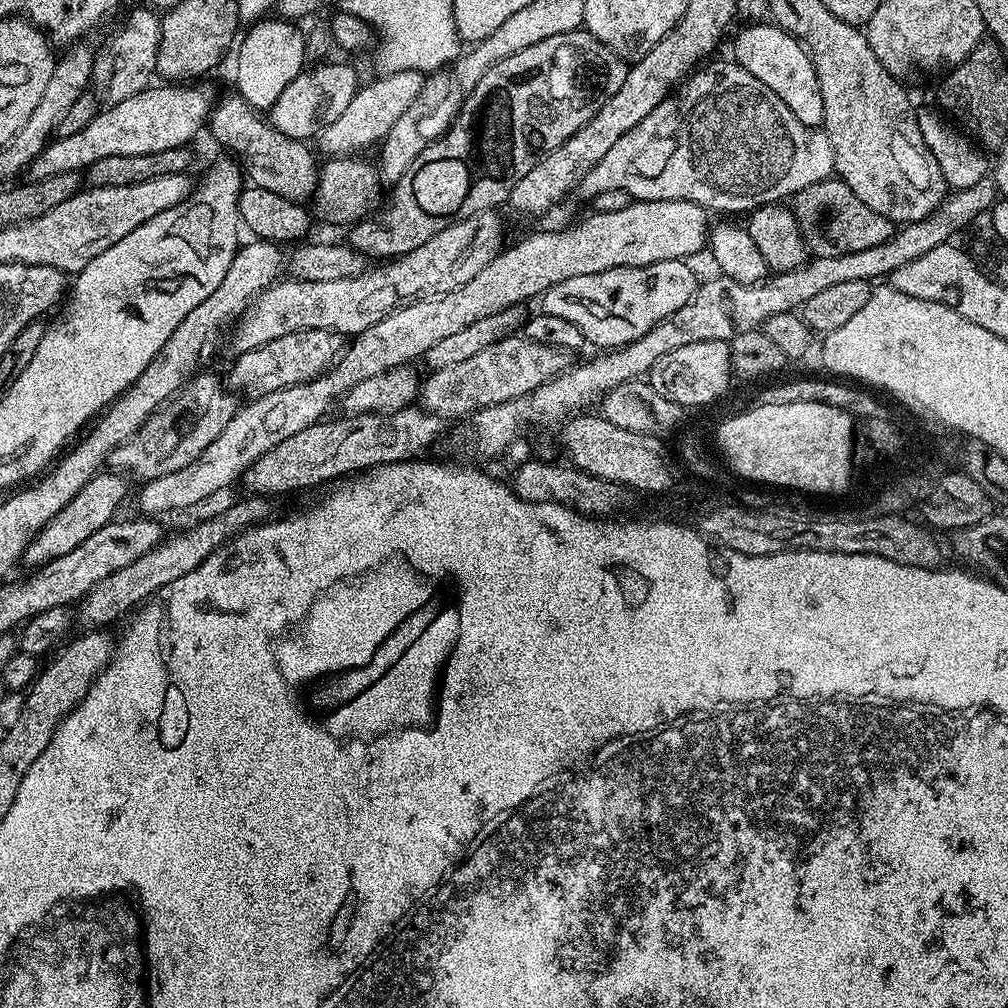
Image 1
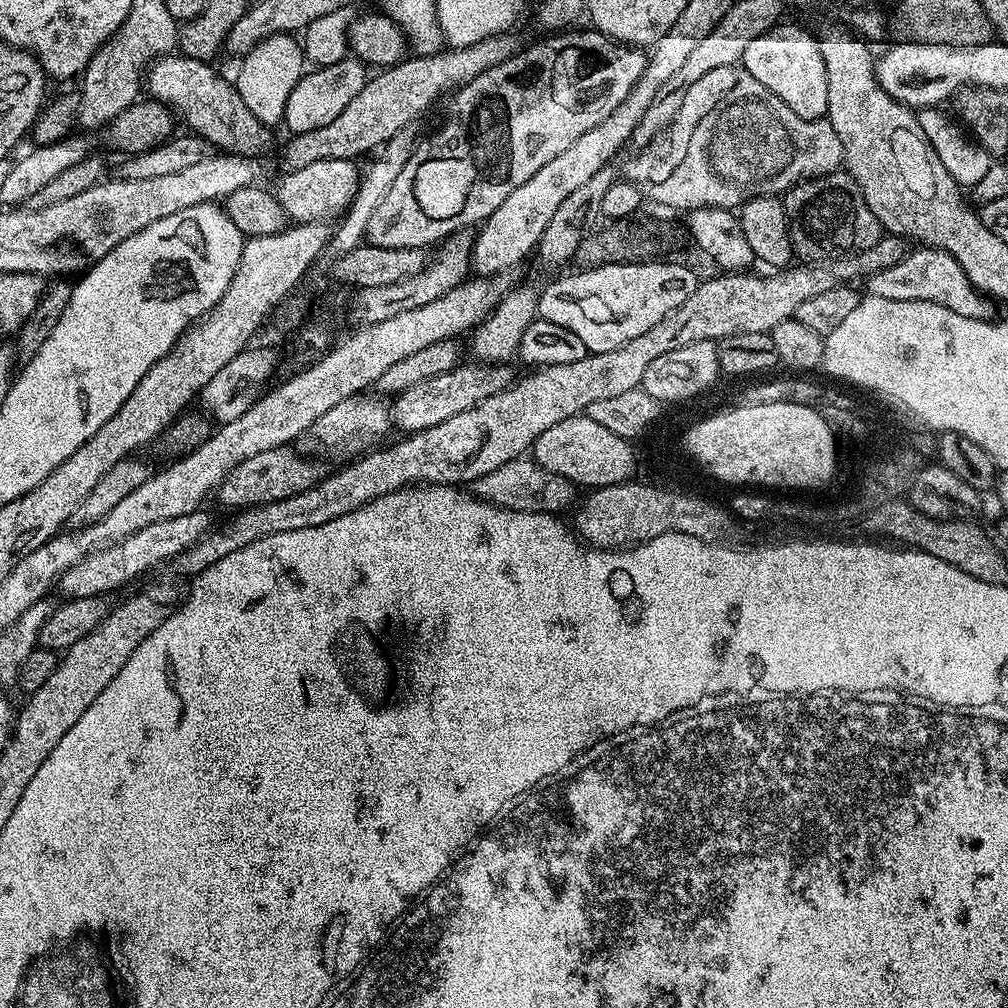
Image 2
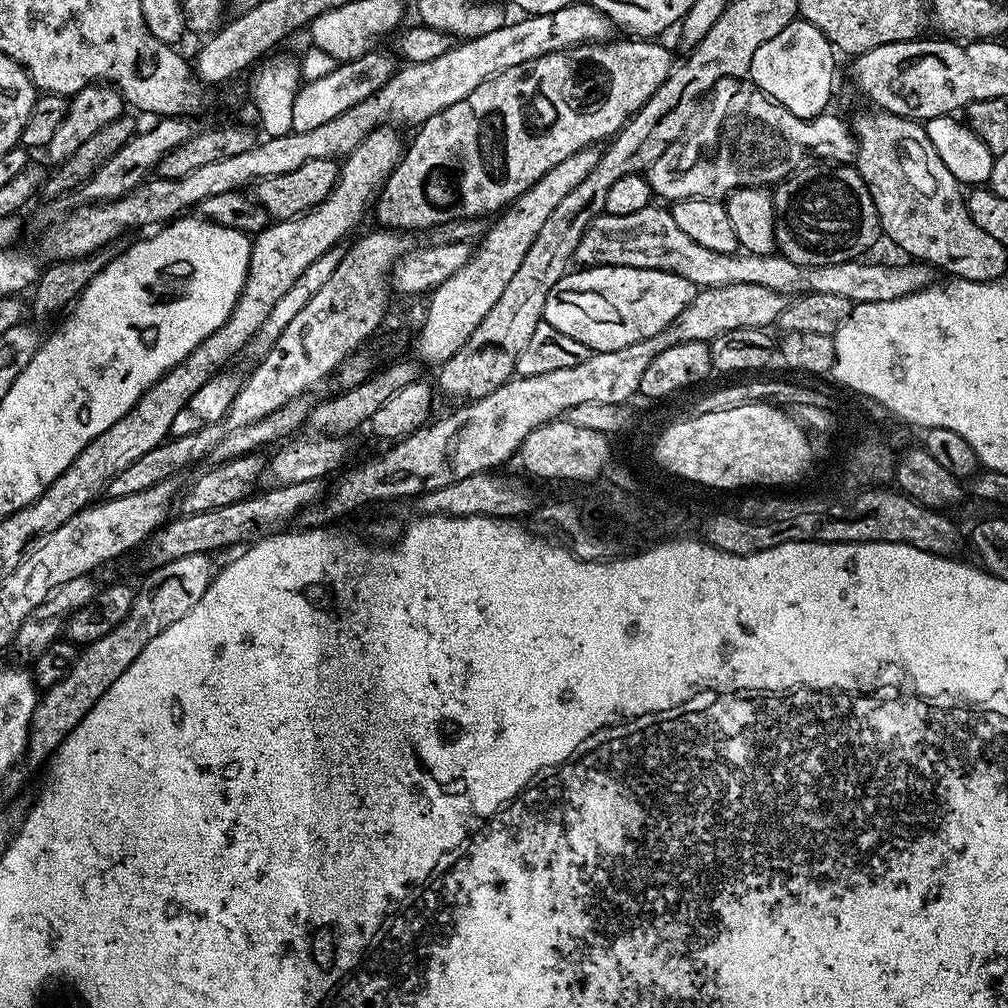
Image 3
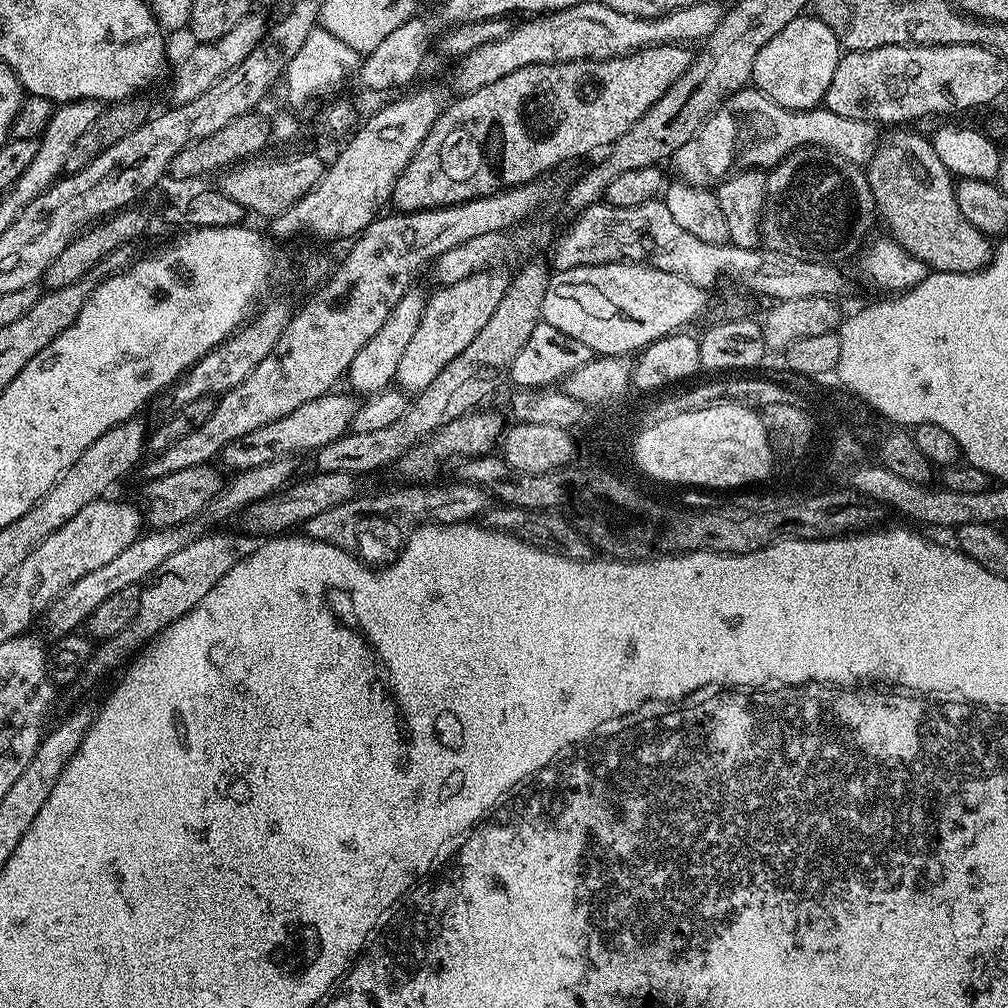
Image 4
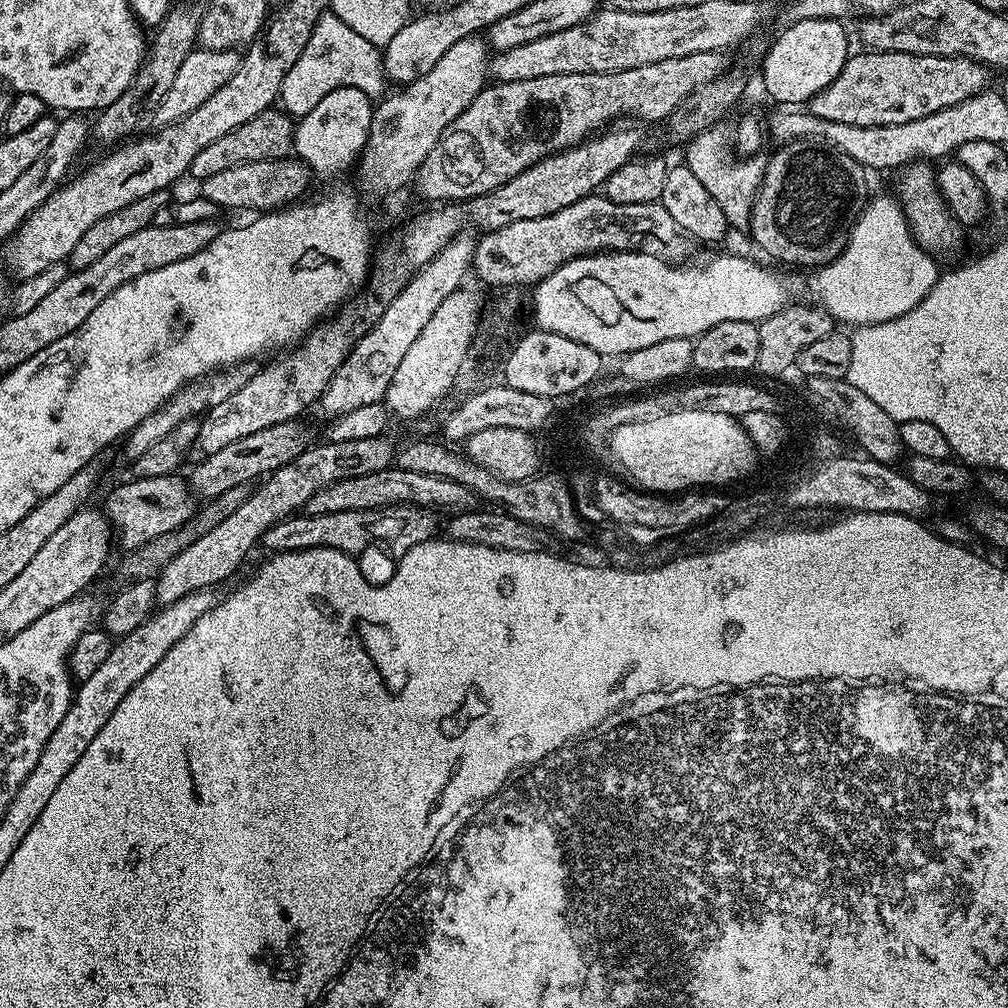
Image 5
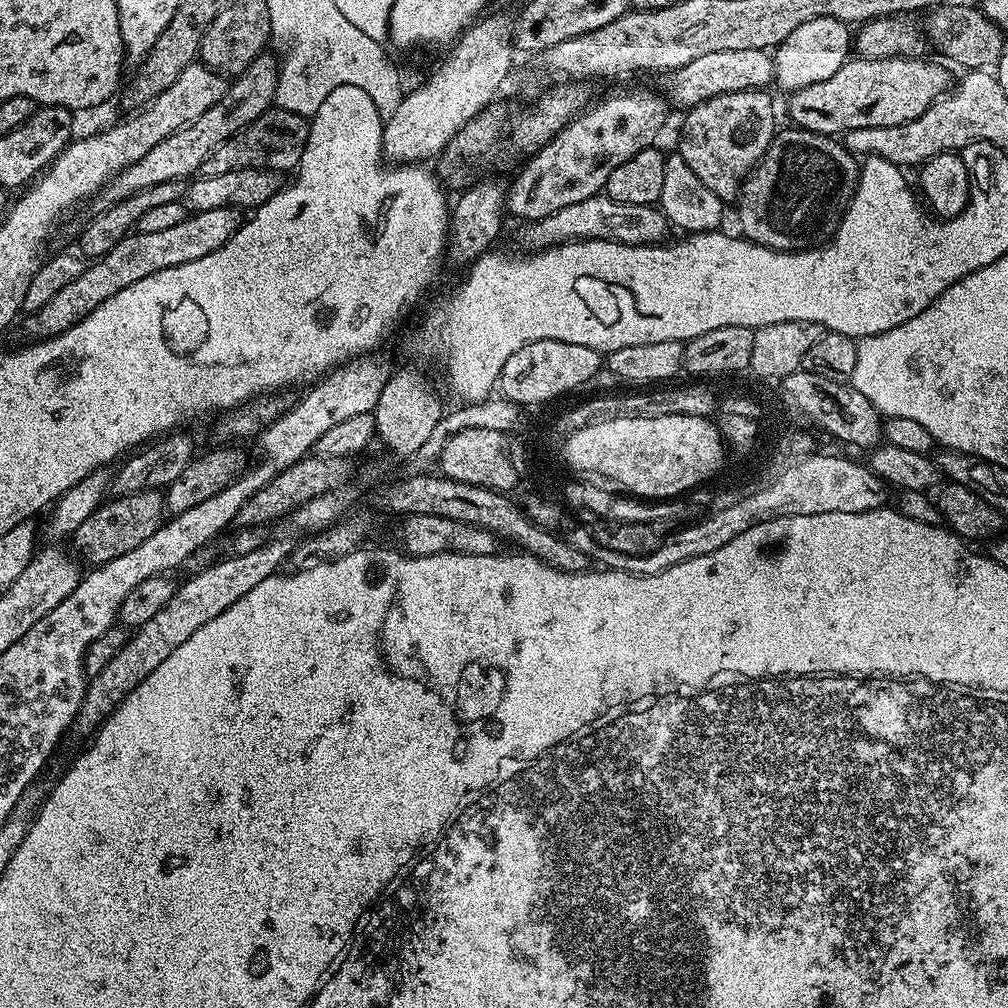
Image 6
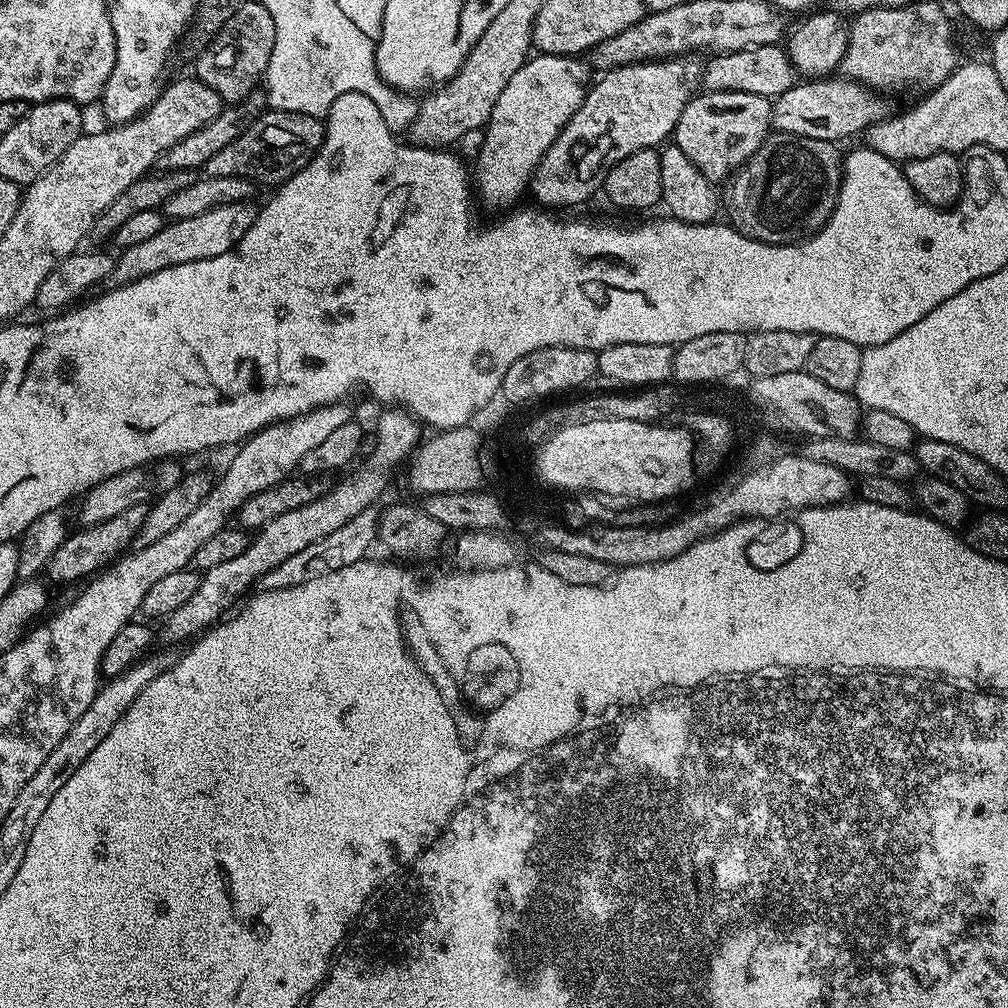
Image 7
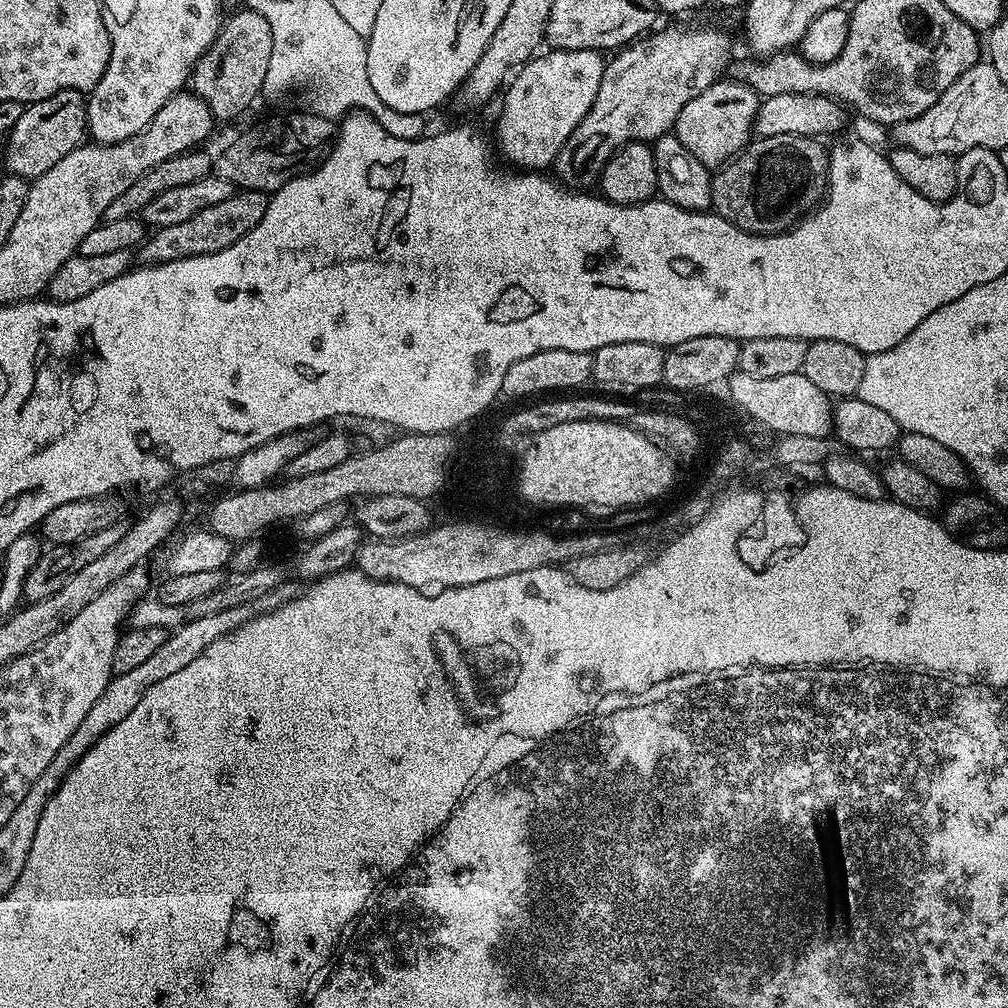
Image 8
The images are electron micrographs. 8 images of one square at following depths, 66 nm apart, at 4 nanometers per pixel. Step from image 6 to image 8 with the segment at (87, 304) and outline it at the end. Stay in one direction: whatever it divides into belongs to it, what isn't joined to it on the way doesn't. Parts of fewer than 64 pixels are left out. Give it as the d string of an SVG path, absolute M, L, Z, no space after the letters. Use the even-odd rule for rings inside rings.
M236 190L230 198L226 198L226 202L206 206L206 210L194 214L194 218L186 218L186 222L177 222L175 226L162 226L155 229L138 249L139 263L151 266L178 262L182 258L198 258L234 246L238 238L250 234L250 230L254 230L254 226L262 222L262 214L266 214L268 198L269 193L266 192Z

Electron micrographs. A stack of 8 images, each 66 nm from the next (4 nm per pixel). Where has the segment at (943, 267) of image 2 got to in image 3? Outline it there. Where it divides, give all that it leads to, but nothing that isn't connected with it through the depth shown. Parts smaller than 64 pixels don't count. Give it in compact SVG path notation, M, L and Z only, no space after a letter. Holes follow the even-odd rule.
M649 206L638 210L635 214L601 214L595 216L582 234L575 252L575 263L585 268L601 268L602 266L626 266L627 268L645 268L646 270L662 270L673 272L686 278L697 289L713 288L714 286L730 286L731 284L749 284L750 286L766 286L775 292L796 294L817 292L818 294L838 294L841 298L851 300L853 305L866 302L894 302L894 298L906 298L906 294L921 292L924 288L932 287L934 283L934 268L930 264L921 262L904 262L908 264L863 264L863 259L857 258L838 262L837 264L823 264L822 266L798 266L790 262L790 258L773 254L770 256L749 256L747 254L718 254L718 250L706 250L694 238L689 238L674 222L671 211L667 207L656 208Z

